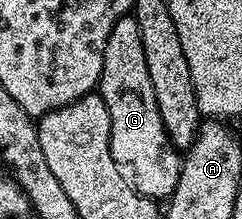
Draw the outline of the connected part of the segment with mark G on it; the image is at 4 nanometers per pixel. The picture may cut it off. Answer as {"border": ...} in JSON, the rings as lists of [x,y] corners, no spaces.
{"border":[[[133,16],[116,20],[108,36],[100,93],[110,117],[112,160],[116,160],[136,192],[145,198],[169,199],[180,180],[182,158],[170,143],[168,132],[160,120],[156,92],[152,92],[152,79],[148,76],[148,60],[144,60],[144,44],[140,44],[140,24],[136,24]]]}

